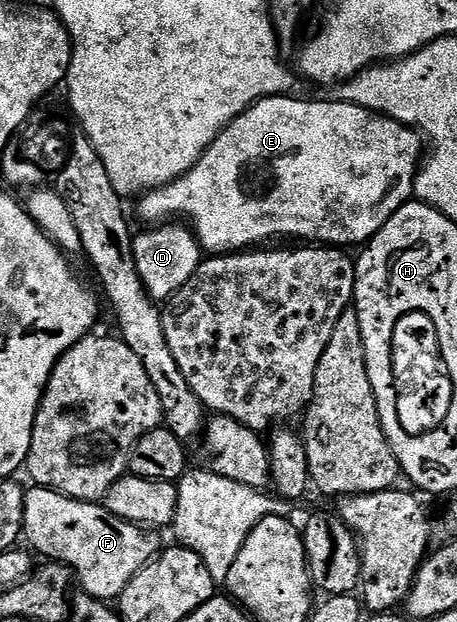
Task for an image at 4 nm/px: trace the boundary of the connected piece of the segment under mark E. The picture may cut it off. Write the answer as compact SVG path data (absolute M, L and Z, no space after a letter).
M291 94L265 96L256 104L252 104L208 146L202 158L184 176L163 188L152 188L150 192L144 192L138 201L138 204L140 203L139 216L144 220L144 225L158 226L168 223L172 218L182 218L193 229L195 236L199 239L200 248L207 254L235 254L240 250L262 245L259 244L262 240L275 240L278 236L296 236L299 239L296 241L314 242L319 246L348 246L347 244L363 246L368 240L373 239L381 230L381 226L389 222L391 215L402 204L412 199L415 191L415 178L419 175L421 167L421 153L425 148L420 133L408 124L402 124L393 118L384 116L382 112L374 112L353 103L333 102L330 104L316 98L294 100L293 97L294 95Z

